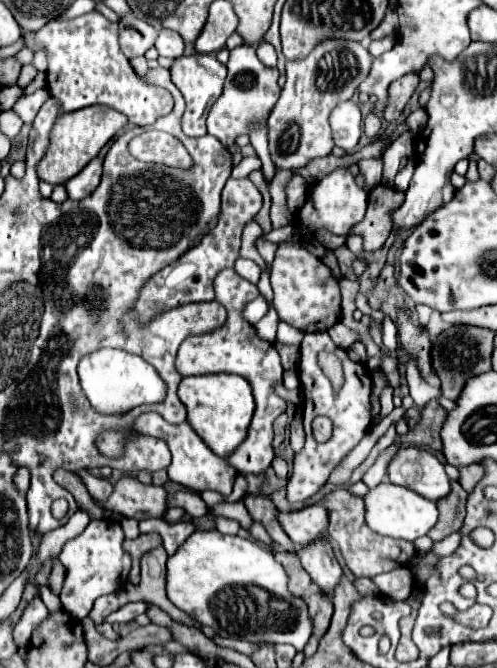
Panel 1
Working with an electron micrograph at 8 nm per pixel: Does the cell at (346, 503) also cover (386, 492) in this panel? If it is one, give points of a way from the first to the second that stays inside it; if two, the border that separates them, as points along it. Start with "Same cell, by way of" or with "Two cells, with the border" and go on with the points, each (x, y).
Two cells, with the border (363, 497), (366, 510), (365, 518), (371, 530), (383, 536), (414, 541)

